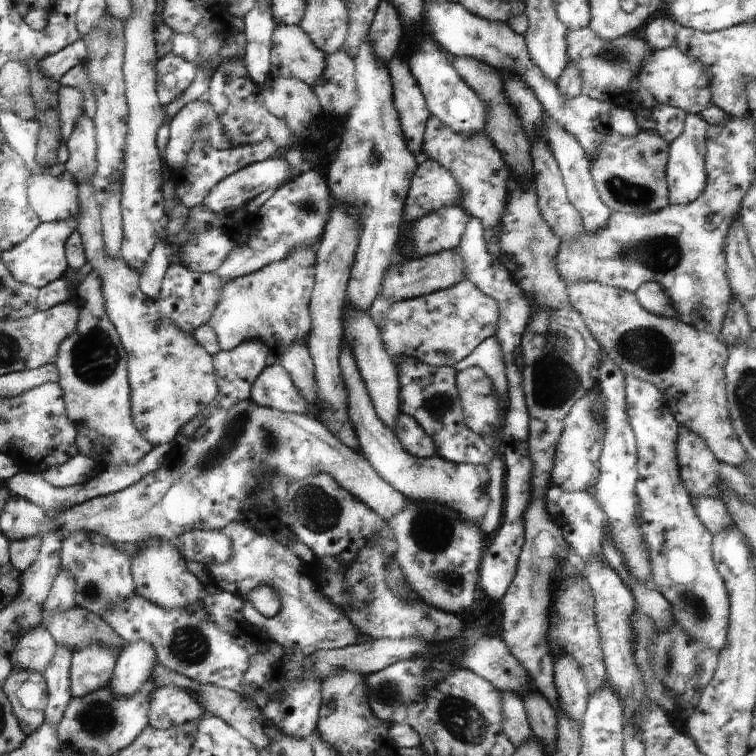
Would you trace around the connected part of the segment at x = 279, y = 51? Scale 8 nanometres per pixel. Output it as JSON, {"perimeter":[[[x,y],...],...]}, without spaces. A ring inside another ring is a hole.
{"perimeter":[[[277,25],[272,34],[272,74],[300,78],[316,85],[325,70],[324,52],[320,51],[298,25]]]}

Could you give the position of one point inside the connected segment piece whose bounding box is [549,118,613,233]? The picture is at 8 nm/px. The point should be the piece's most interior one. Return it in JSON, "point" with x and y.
{"point":[576,172]}

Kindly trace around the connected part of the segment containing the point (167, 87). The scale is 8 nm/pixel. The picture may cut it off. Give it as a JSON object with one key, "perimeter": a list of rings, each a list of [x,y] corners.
{"perimeter":[[[170,52],[164,57],[157,58],[157,64],[155,65],[156,91],[158,101],[164,108],[168,104],[171,104],[175,99],[178,99],[188,89],[188,86],[195,80],[197,74],[197,68],[195,63],[179,58],[176,54]]]}

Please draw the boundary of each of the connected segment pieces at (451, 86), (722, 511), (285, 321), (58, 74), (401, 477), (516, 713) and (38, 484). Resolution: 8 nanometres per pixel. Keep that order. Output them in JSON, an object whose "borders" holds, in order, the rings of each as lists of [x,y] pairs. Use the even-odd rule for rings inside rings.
{"borders":[[[[433,38],[422,42],[418,52],[410,58],[410,71],[417,80],[421,94],[425,98],[425,106],[431,117],[436,118],[454,133],[472,135],[484,132],[489,110],[476,92],[458,75],[451,62],[440,52],[440,48],[432,42]]],[[[692,496],[692,504],[697,518],[710,532],[718,533],[734,525],[729,514],[729,508],[720,498]]],[[[314,247],[296,248],[284,260],[272,262],[254,274],[227,282],[224,286],[226,290],[222,288],[220,296],[222,300],[226,300],[226,304],[234,306],[216,306],[212,310],[210,320],[206,322],[214,330],[220,348],[232,350],[240,342],[254,338],[269,348],[271,362],[279,362],[283,351],[296,340],[302,341],[307,346],[312,329],[309,303],[312,301],[316,285],[316,261]]],[[[80,40],[80,42],[74,42],[66,48],[62,48],[60,52],[56,52],[52,56],[46,56],[44,60],[40,60],[38,66],[44,76],[48,76],[52,80],[60,80],[72,66],[80,64],[84,56],[86,56],[86,48]]],[[[343,342],[340,364],[347,386],[349,418],[359,440],[358,452],[369,460],[373,470],[410,501],[444,502],[451,509],[462,512],[467,519],[481,522],[490,502],[489,473],[486,466],[451,462],[437,455],[423,458],[409,454],[401,446],[394,432],[377,416],[365,381],[356,367],[355,359],[346,342]]],[[[502,691],[500,694],[505,736],[518,748],[533,734],[529,726],[528,712],[520,695],[509,691]]],[[[16,474],[10,478],[8,485],[12,496],[38,503],[44,511],[86,502],[86,484],[84,483],[80,486],[70,486],[70,488],[54,488],[36,474]]]]}

